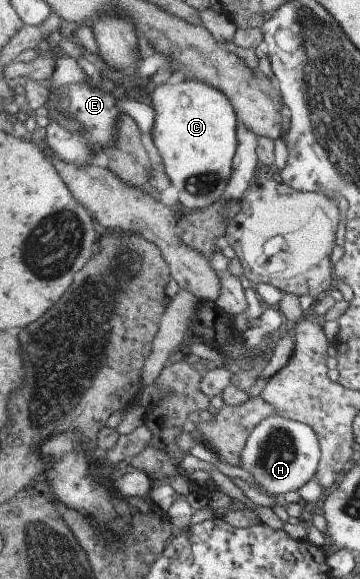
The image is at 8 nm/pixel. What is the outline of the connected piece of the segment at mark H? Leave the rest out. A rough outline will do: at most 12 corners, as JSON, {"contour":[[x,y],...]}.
{"contour":[[277,414],[251,432],[241,468],[278,498],[320,468],[309,424]]}

